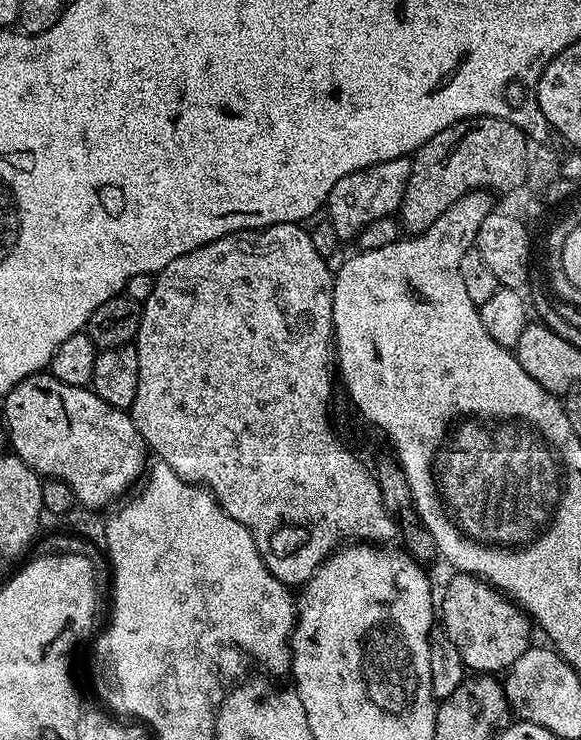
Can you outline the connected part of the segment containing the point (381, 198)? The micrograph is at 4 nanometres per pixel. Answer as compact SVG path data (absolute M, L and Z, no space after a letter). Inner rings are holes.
M403 156L394 158L390 162L378 162L374 166L366 166L354 174L346 174L346 178L334 182L334 190L330 190L326 207L328 220L337 231L338 240L340 242L355 241L359 237L360 231L366 226L370 226L370 222L383 216L393 215L399 209L404 197L411 169L411 159Z

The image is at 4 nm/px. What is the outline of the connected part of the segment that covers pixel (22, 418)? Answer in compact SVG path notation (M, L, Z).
M43 371L18 382L18 386L3 397L2 404L8 440L12 443L11 451L41 477L66 482L85 508L104 510L107 504L115 505L145 475L150 453L142 434L138 434L138 426L134 426L131 415L125 409L102 402L91 387L66 386L66 382L58 382L58 378Z

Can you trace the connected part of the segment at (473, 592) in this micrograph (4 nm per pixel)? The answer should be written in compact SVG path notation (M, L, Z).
M453 575L444 601L439 601L438 616L442 626L462 654L465 669L472 674L504 674L533 643L534 625L527 612L513 604L503 592L479 576Z

